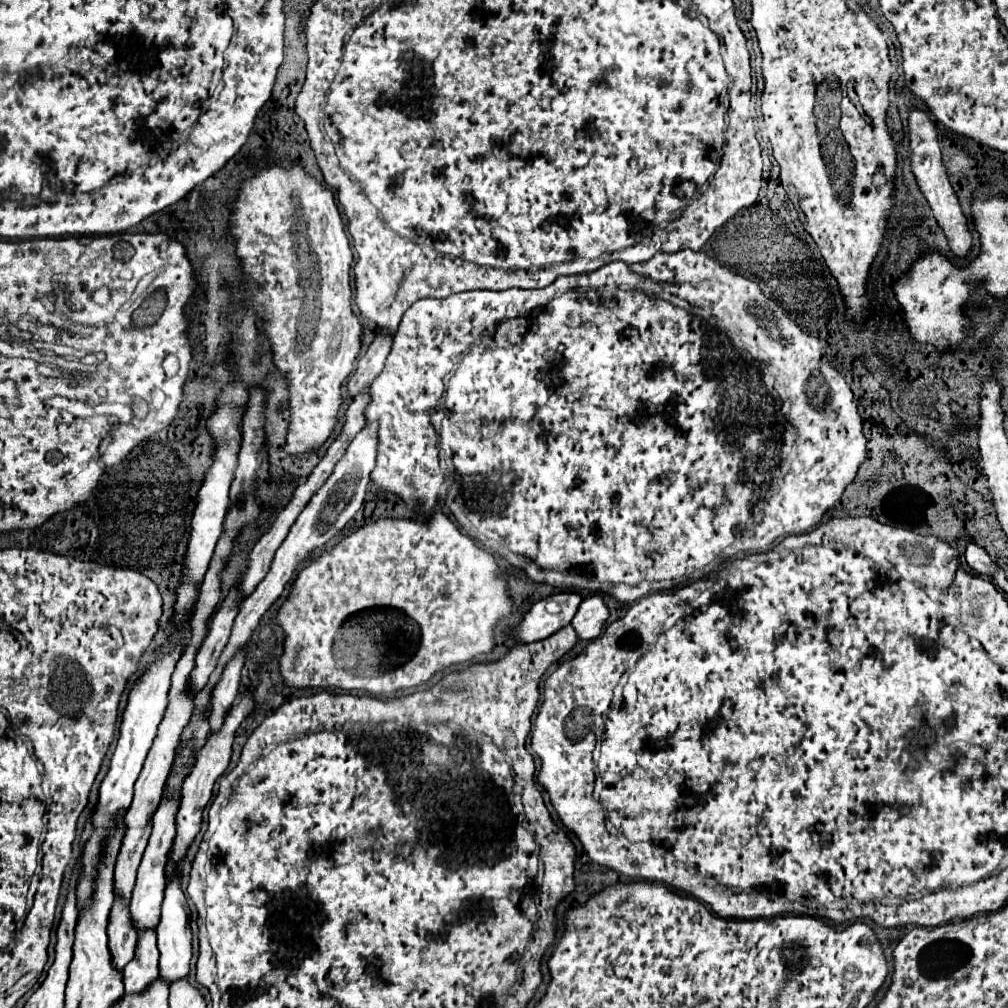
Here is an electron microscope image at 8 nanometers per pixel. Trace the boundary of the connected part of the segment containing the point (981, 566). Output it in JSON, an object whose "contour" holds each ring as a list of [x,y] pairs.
{"contour":[[[968,543],[966,545],[966,561],[968,561],[968,565],[974,569],[974,571],[978,571],[978,573],[982,573],[982,575],[986,575],[986,577],[990,577],[990,579],[994,579],[994,573],[990,573],[990,571],[994,571],[994,563],[992,563],[992,559],[990,559],[990,555],[986,553],[986,549],[984,547],[980,547],[980,545],[976,545],[976,543]]]}

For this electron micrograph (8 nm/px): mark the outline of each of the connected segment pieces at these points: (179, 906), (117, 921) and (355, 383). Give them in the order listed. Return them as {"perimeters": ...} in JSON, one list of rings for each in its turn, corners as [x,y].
{"perimeters":[[[[172,881],[164,889],[164,905],[162,905],[162,919],[160,929],[156,929],[158,935],[158,951],[160,951],[160,977],[172,985],[178,979],[188,977],[190,971],[190,959],[192,959],[192,929],[188,921],[188,903],[186,897],[178,885],[178,881]]],[[[114,903],[108,925],[108,949],[112,953],[112,965],[116,971],[122,973],[132,961],[136,941],[136,931],[132,931],[132,925],[128,925],[128,909],[120,909],[120,905]]],[[[388,331],[376,335],[376,339],[370,343],[366,355],[358,361],[356,373],[348,381],[350,397],[356,397],[356,393],[360,393],[360,389],[364,389],[364,385],[368,385],[368,387],[372,385],[372,381],[378,377],[378,373],[384,367],[384,361],[390,353],[390,345],[392,345],[392,335]]]]}

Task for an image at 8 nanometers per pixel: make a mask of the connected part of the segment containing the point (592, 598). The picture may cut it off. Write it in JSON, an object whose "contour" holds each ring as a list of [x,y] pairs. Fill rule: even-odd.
{"contour":[[[588,595],[582,601],[578,613],[574,615],[572,625],[574,625],[580,639],[596,639],[602,633],[608,617],[610,617],[610,609],[606,607],[604,597],[602,595]]]}

